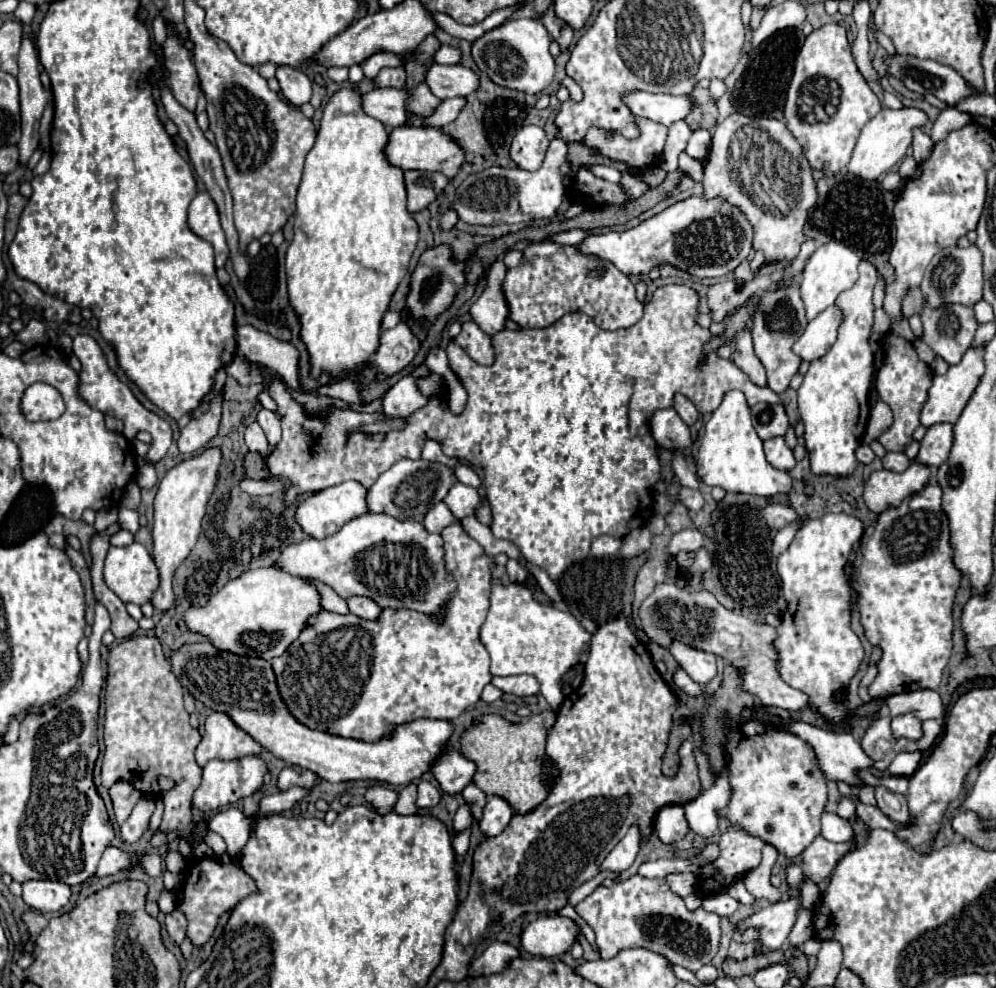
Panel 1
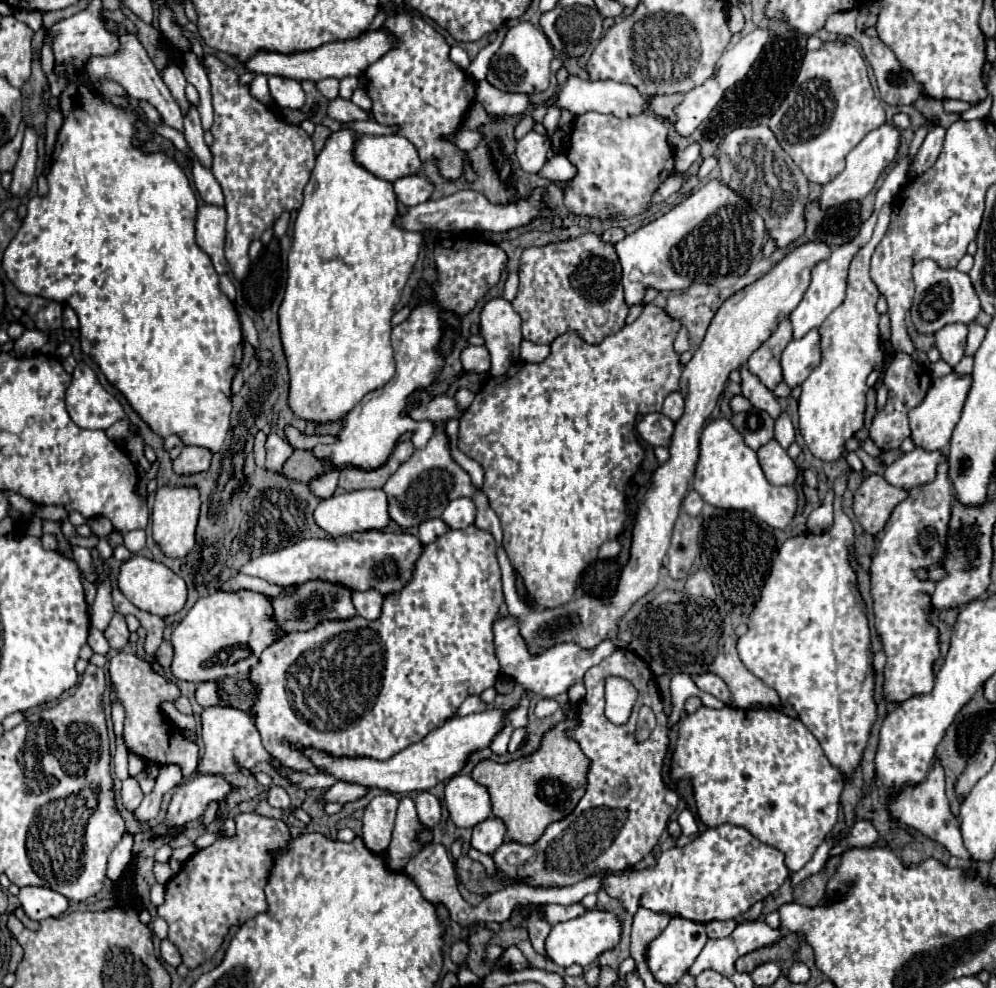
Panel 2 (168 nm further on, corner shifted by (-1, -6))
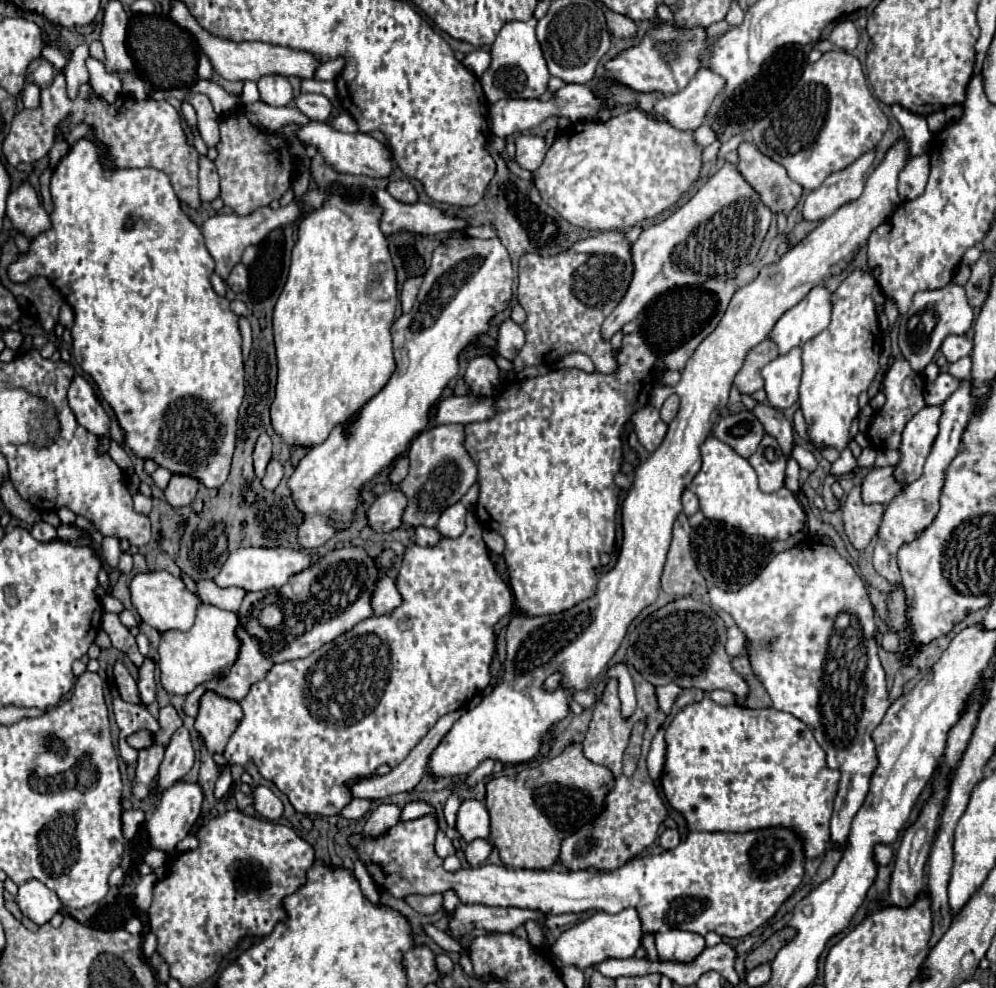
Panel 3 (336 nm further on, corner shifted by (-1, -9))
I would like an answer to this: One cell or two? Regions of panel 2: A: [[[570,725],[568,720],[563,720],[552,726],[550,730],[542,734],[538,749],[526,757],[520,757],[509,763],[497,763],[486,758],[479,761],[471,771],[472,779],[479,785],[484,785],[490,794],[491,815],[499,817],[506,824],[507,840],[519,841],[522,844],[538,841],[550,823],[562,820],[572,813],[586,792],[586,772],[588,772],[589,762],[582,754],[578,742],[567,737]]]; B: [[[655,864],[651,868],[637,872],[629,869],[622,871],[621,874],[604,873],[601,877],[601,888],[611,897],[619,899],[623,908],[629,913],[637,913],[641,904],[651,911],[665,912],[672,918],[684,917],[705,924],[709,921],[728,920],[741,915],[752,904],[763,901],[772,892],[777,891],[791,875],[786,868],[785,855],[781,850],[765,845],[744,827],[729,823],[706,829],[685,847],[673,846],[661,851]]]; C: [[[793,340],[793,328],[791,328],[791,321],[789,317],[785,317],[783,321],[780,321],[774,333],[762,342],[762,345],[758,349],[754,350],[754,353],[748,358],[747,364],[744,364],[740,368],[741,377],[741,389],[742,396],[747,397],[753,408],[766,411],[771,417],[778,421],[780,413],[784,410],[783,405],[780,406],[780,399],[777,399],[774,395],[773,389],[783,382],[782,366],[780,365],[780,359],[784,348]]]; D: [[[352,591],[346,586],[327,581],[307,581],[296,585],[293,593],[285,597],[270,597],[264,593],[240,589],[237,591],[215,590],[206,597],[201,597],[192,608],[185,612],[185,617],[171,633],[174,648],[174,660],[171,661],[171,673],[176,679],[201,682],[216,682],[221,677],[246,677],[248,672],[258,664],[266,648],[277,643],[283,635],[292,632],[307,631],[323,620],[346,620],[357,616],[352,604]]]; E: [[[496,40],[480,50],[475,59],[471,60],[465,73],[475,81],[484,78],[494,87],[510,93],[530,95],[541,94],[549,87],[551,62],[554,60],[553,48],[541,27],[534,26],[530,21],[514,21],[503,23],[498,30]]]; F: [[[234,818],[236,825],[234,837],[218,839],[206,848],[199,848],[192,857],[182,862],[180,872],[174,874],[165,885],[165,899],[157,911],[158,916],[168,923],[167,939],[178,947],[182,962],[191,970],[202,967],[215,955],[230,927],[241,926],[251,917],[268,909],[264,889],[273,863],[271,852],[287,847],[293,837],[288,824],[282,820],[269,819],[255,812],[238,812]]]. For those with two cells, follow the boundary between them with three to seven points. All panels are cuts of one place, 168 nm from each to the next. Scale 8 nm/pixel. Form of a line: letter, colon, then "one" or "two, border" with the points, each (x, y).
A: one
B: one
C: two, border (747, 364), (746, 367), (772, 391)
D: two, border (271, 598), (270, 603), (273, 606), (274, 618), (284, 634)
E: two, border (510, 23), (503, 41), (488, 62), (486, 77)
F: one

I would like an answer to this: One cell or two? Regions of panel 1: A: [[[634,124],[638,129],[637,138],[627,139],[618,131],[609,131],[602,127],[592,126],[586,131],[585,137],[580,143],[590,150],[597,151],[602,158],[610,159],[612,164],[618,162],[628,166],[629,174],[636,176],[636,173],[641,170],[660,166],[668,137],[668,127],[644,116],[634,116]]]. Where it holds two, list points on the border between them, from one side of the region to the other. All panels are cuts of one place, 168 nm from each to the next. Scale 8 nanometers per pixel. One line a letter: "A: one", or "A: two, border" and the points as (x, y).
A: one

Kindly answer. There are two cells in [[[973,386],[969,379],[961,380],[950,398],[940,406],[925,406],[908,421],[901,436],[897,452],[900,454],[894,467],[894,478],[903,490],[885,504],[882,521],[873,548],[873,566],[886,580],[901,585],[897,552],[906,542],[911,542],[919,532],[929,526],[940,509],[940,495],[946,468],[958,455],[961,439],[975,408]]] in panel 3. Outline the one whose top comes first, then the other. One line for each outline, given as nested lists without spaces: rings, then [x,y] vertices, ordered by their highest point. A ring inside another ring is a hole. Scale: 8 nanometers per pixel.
[[[969,379],[961,380],[958,388],[942,404],[938,436],[932,444],[932,449],[930,449],[930,454],[926,458],[920,478],[903,487],[903,490],[889,504],[885,504],[882,521],[876,535],[875,547],[873,548],[873,566],[880,576],[895,585],[901,585],[897,563],[898,549],[906,542],[914,540],[919,532],[929,526],[940,509],[939,501],[946,468],[960,452],[962,433],[974,412],[976,401],[972,390],[973,386]]]
[[[925,406],[904,427],[897,449],[900,458],[894,467],[894,478],[902,487],[920,478],[926,458],[938,436],[940,415],[940,406]]]

